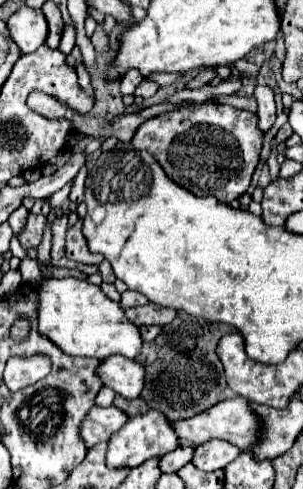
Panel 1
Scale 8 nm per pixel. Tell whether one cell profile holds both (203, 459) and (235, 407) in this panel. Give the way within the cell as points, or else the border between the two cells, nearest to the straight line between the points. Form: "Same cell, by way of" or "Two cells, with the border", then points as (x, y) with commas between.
Two cells, with the border (194, 447), (201, 446), (208, 440), (220, 439), (234, 444), (240, 451)

